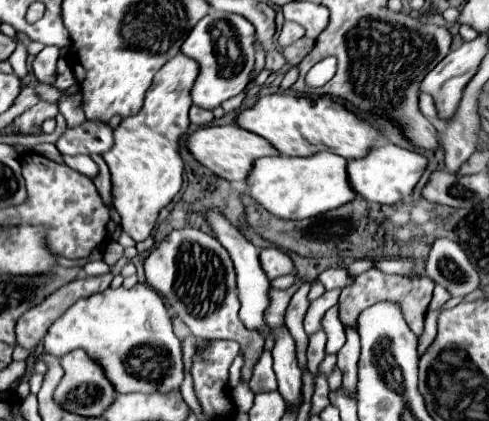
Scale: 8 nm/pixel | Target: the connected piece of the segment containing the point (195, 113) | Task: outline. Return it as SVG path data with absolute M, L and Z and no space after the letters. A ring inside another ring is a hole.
M196 105L190 107L190 123L202 127L202 125L208 125L208 123L212 123L212 121L214 121L212 111L208 111L208 109L200 109L200 107L196 107Z

